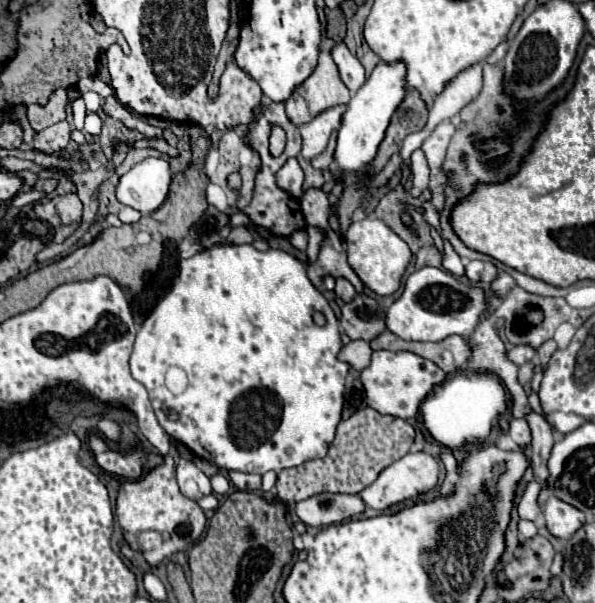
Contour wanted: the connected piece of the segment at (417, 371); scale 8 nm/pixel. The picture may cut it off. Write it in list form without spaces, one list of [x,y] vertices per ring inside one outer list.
[[[374,351],[372,363],[360,373],[368,407],[382,415],[392,415],[400,419],[410,419],[418,415],[420,403],[426,399],[426,395],[442,383],[446,373],[436,367],[432,361],[422,359],[414,353],[392,353],[392,351]]]

